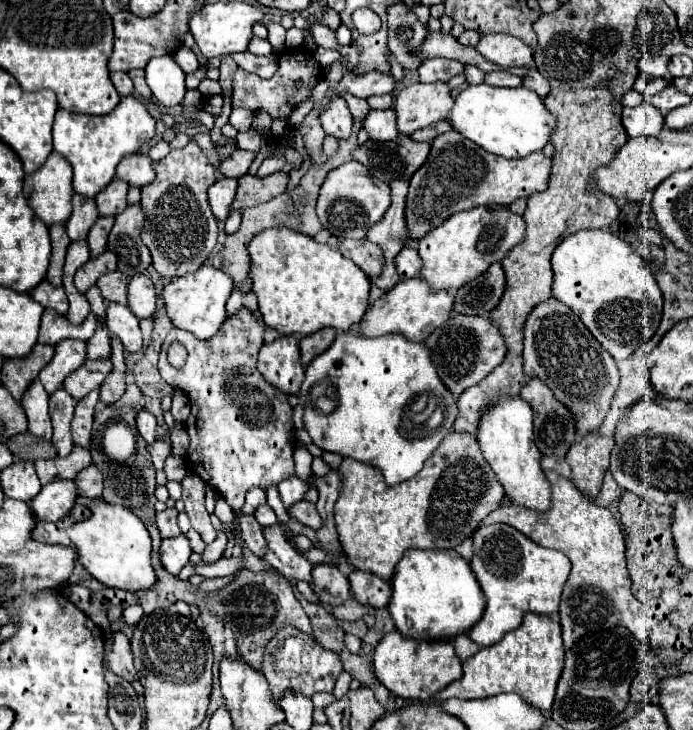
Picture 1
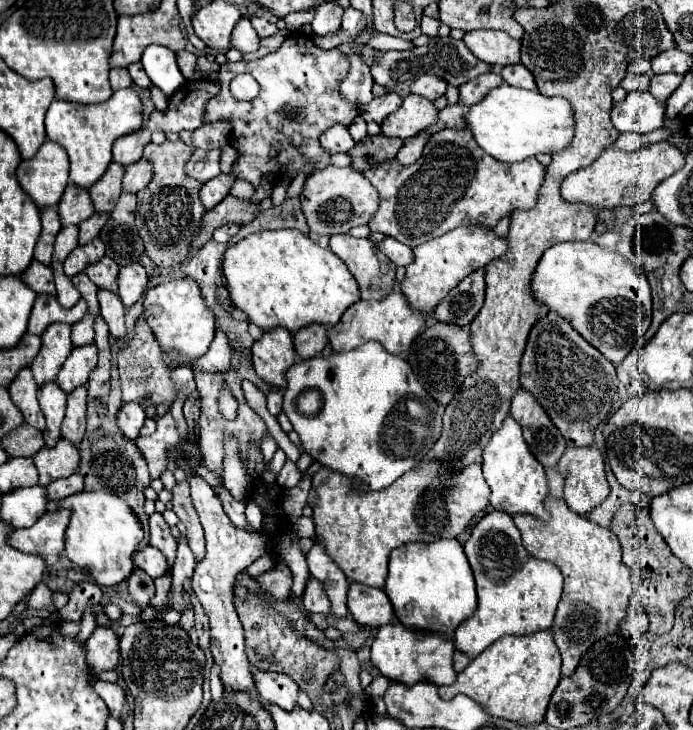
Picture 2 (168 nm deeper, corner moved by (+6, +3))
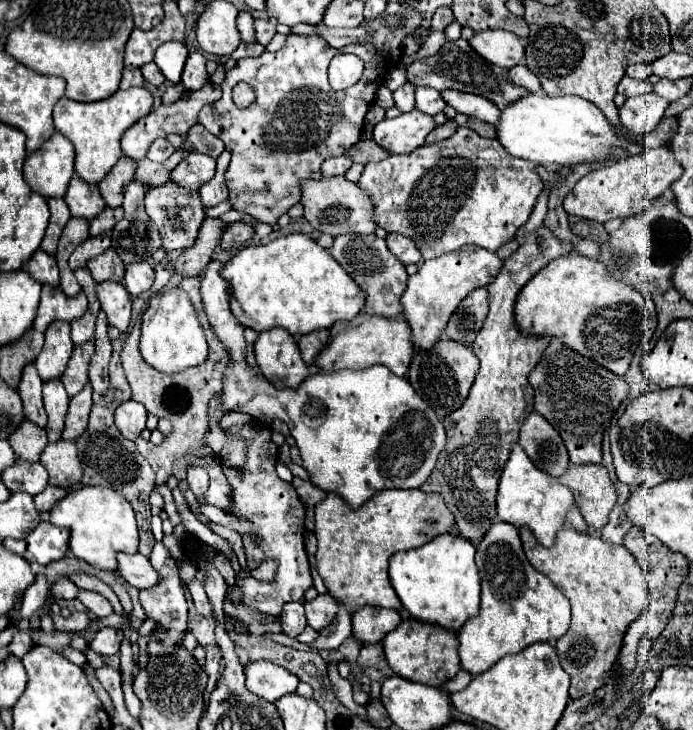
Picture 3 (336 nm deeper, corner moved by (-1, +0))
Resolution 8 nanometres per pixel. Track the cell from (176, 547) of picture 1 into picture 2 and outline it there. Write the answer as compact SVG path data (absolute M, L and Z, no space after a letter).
M146 546L146 548L138 550L132 556L132 560L138 568L142 568L152 578L164 576L168 572L168 562L164 562L164 554L160 554L160 550L156 550L154 546Z

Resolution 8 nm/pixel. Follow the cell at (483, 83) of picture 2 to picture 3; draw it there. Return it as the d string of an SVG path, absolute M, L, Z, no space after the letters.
M441 91L441 97L447 105L455 107L459 113L469 115L469 117L477 117L485 123L491 125L499 125L499 109L495 109L495 105L491 101L487 101L485 97L477 97L473 93L463 93L463 91Z

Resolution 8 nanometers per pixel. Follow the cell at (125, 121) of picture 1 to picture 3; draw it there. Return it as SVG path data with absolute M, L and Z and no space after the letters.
M131 87L127 91L115 91L109 99L95 103L79 103L61 97L53 109L55 129L63 133L75 145L75 173L87 183L99 183L111 167L119 161L121 135L141 117L145 117L153 107L153 97L145 87Z

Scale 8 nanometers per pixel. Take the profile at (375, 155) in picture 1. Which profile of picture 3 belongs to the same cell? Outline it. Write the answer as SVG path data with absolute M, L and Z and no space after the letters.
M373 139L369 141L359 141L349 149L349 157L353 159L353 163L361 163L367 165L371 161L383 161L389 157L387 151L383 151L383 147L379 147Z

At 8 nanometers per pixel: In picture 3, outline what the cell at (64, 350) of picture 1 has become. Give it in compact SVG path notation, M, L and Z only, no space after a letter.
M53 321L45 331L45 345L35 359L37 371L43 381L59 379L71 359L73 341L69 337L67 321Z

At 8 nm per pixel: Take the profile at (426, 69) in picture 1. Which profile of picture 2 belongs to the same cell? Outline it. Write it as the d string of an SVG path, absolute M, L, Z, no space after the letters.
M422 74L412 84L410 92L420 94L420 96L424 96L428 100L436 100L438 96L442 96L446 92L446 82L440 80L438 76L434 76L434 74Z

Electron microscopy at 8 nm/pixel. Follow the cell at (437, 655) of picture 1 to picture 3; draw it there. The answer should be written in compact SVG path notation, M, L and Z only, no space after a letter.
M407 619L395 631L387 633L387 637L383 639L385 659L393 669L393 673L409 681L425 683L431 687L443 687L445 681L453 679L461 669L457 647L459 641L453 631L447 631L439 625L427 625L427 623L407 621Z

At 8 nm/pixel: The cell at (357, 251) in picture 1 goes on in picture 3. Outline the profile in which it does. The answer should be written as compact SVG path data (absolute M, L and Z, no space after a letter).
M375 233L371 235L339 235L331 247L333 259L351 275L359 289L365 291L365 309L369 315L383 315L387 319L401 317L401 293L407 285L407 271L405 265L387 249L385 239L379 239Z

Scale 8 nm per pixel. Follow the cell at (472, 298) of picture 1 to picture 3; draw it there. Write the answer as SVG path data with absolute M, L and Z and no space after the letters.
M479 287L467 299L463 299L447 323L445 337L471 345L479 333L479 327L483 327L483 321L487 317L489 311L487 297L489 297L487 289Z

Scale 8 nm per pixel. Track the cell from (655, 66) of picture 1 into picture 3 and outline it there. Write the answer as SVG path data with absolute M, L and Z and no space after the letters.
M637 63L637 65L629 65L625 75L633 77L633 79L647 79L651 75L651 67L647 63Z

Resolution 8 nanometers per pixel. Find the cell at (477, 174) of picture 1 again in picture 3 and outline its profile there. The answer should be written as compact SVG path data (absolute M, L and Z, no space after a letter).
M459 127L449 139L423 145L409 155L393 155L379 163L367 163L359 185L373 201L373 221L387 233L401 233L413 239L425 261L447 251L459 251L465 245L497 251L525 225L543 191L543 181L535 173L533 163L511 157L499 141L479 137L469 127Z

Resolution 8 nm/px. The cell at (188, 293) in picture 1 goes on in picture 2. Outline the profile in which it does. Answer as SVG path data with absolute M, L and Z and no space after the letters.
M188 276L150 288L144 296L144 318L148 320L162 350L176 348L186 358L200 358L208 352L214 340L214 314L206 306L198 282Z

